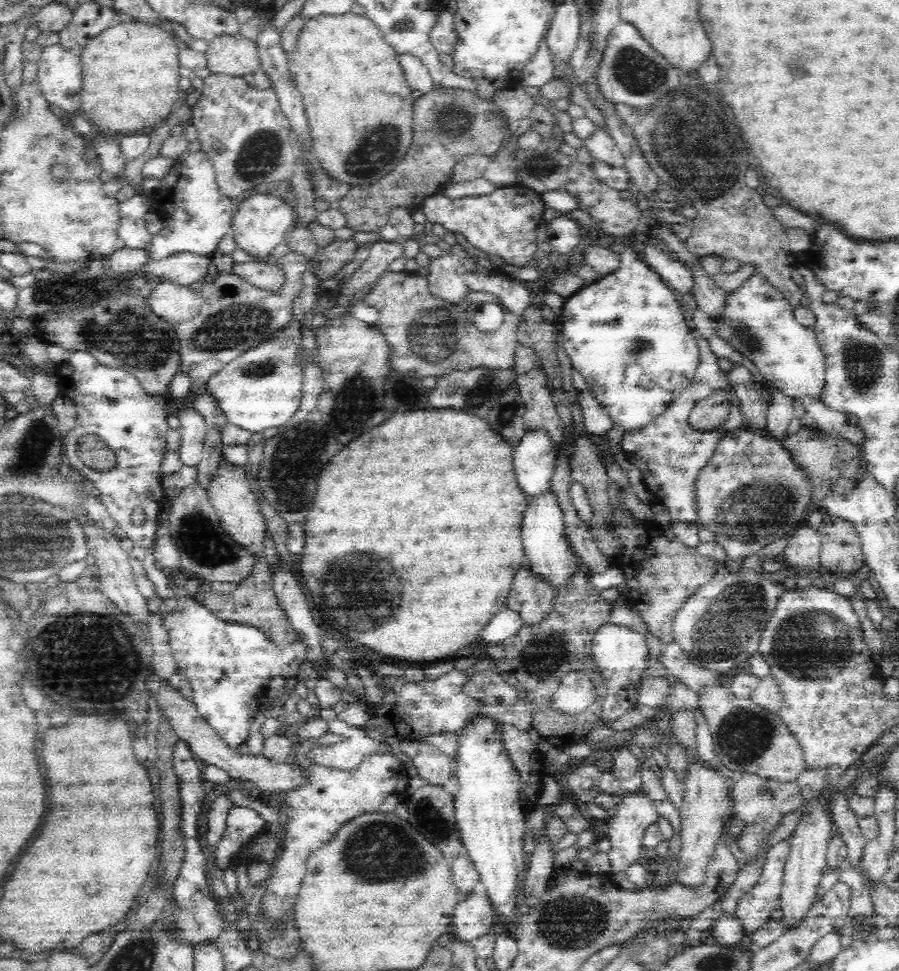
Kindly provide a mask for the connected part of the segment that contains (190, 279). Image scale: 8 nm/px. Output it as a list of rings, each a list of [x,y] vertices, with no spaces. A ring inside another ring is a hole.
[[[184,253],[165,258],[163,261],[148,261],[141,271],[160,278],[161,281],[190,287],[208,276],[210,262],[208,257]]]

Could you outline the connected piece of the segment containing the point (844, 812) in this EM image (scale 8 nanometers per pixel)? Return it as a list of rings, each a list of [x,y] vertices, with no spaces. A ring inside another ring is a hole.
[[[838,793],[831,798],[832,812],[835,814],[835,833],[840,833],[841,838],[848,847],[848,862],[856,864],[862,856],[864,844],[867,842],[861,834],[859,820],[849,810],[849,804],[845,800],[845,794]]]

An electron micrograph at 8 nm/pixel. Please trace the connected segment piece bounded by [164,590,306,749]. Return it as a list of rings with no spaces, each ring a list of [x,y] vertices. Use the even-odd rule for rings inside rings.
[[[177,590],[177,606],[164,615],[171,653],[177,672],[184,675],[193,688],[197,713],[230,746],[237,749],[251,733],[248,718],[259,704],[258,694],[272,676],[294,677],[306,658],[302,643],[272,645],[268,638],[251,626],[234,625],[220,620],[194,597]]]

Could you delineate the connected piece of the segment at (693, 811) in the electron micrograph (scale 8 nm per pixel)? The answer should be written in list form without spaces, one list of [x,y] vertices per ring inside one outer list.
[[[700,758],[687,759],[681,787],[684,788],[684,798],[682,798],[682,806],[679,809],[682,828],[681,863],[679,864],[681,867],[677,872],[676,882],[696,887],[704,880],[708,860],[725,831],[724,818],[732,814],[733,803],[731,792],[720,774],[717,774],[714,768],[708,768]]]

